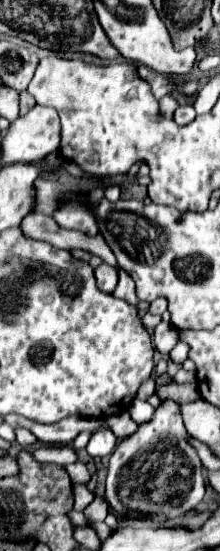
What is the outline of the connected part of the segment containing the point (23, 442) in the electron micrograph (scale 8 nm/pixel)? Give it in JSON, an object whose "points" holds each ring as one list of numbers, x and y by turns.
{"points":[[18,428,18,430,16,430,16,442,18,442,22,448,30,450,34,444,38,444,38,438,36,438,36,436,34,436,30,430]]}

